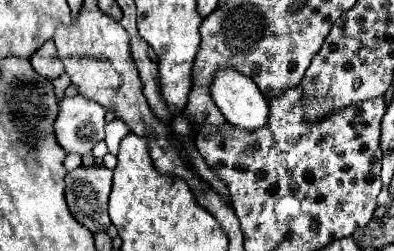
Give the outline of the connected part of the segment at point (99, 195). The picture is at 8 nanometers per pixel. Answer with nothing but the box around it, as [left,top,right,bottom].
[66,165,112,233]

